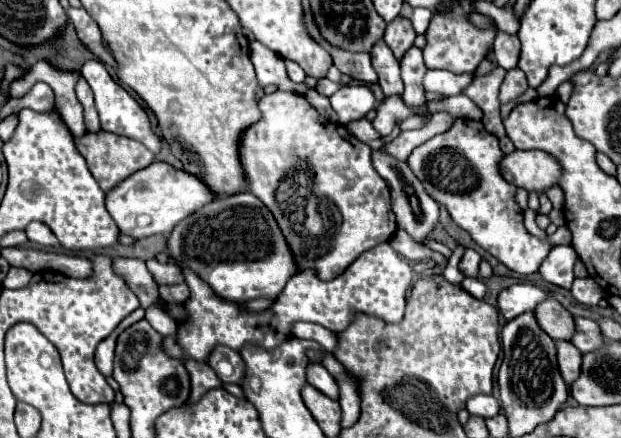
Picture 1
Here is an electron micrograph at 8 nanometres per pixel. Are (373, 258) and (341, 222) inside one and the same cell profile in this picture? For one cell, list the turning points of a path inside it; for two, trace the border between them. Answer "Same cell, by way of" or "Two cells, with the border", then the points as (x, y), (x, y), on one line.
Two cells, with the border (319, 279), (331, 281), (333, 278), (344, 273), (356, 259), (362, 256), (365, 250), (372, 249), (372, 247), (376, 247), (380, 243), (388, 242)

